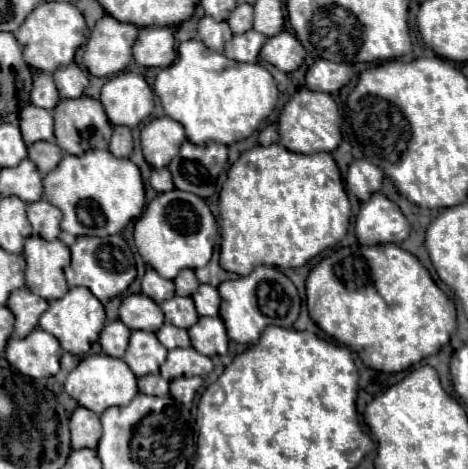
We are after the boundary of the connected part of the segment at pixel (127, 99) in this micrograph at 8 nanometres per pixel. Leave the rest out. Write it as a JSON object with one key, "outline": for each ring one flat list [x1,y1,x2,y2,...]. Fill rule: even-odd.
{"outline":[[120,72,102,86,100,102,112,124,134,128,152,114,154,92,140,74]]}

